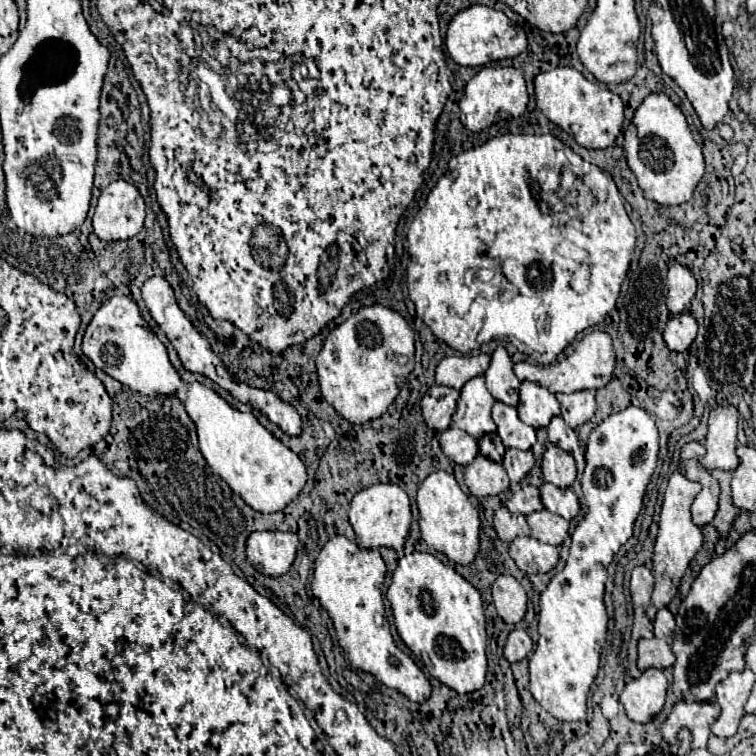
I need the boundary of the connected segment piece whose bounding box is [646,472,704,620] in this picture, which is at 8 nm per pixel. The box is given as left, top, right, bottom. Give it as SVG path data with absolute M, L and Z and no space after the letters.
M674 472L668 480L668 488L664 494L664 504L662 504L662 512L660 512L660 524L658 524L658 538L654 544L654 558L652 558L652 572L654 572L654 592L652 592L652 602L646 610L646 616L650 620L654 620L656 612L660 608L666 608L670 604L670 600L676 596L680 580L690 564L690 560L694 558L694 554L702 548L704 536L702 530L692 522L690 518L690 504L696 498L696 494L700 492L700 484L688 480L684 474Z

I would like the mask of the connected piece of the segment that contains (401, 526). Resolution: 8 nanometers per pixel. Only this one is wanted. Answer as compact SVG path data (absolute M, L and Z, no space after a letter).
M374 484L374 486L364 488L352 498L348 518L356 532L356 544L360 548L382 548L384 546L384 548L402 550L410 534L410 524L412 524L410 498L396 484Z

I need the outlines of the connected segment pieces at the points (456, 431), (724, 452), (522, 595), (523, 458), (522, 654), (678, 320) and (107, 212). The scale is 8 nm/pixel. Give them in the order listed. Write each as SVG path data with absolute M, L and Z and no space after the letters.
M450 426L446 432L440 434L442 452L460 466L468 466L478 456L478 442L476 438L468 436L460 428Z
M718 406L710 412L708 434L706 434L706 454L700 464L708 470L736 470L740 458L736 456L736 428L738 410L734 406Z
M498 576L492 584L492 598L498 610L498 616L506 624L518 624L528 608L526 590L514 576Z
M510 448L510 450L506 450L502 464L504 464L510 480L512 480L514 484L518 484L518 482L534 468L536 460L534 460L532 452L522 452L522 450Z
M512 630L508 636L508 642L504 646L504 656L508 662L518 662L524 660L532 652L532 638L528 636L526 630Z
M682 312L672 316L664 330L664 340L672 352L686 352L694 342L698 332L698 324L690 312Z
M116 180L102 190L92 216L94 234L100 240L116 242L136 236L144 226L144 200L130 182Z

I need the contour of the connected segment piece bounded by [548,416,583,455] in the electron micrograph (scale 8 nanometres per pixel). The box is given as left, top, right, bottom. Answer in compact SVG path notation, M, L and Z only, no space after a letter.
M560 416L552 418L550 426L548 426L548 438L552 444L560 446L563 450L572 455L573 451L583 449L580 446L578 434L572 429Z

